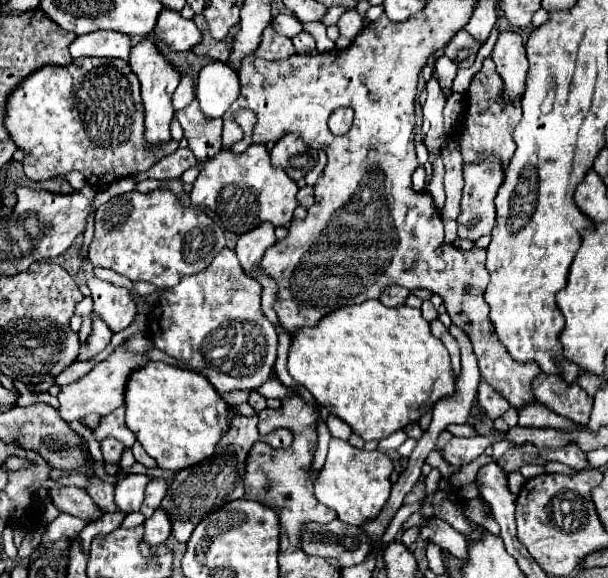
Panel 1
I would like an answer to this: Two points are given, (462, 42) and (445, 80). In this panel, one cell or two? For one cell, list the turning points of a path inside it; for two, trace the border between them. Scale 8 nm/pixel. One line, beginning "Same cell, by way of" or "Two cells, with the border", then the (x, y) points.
Two cells, with the border (442, 52), (446, 56), (448, 56), (450, 60), (453, 60), (459, 67)

